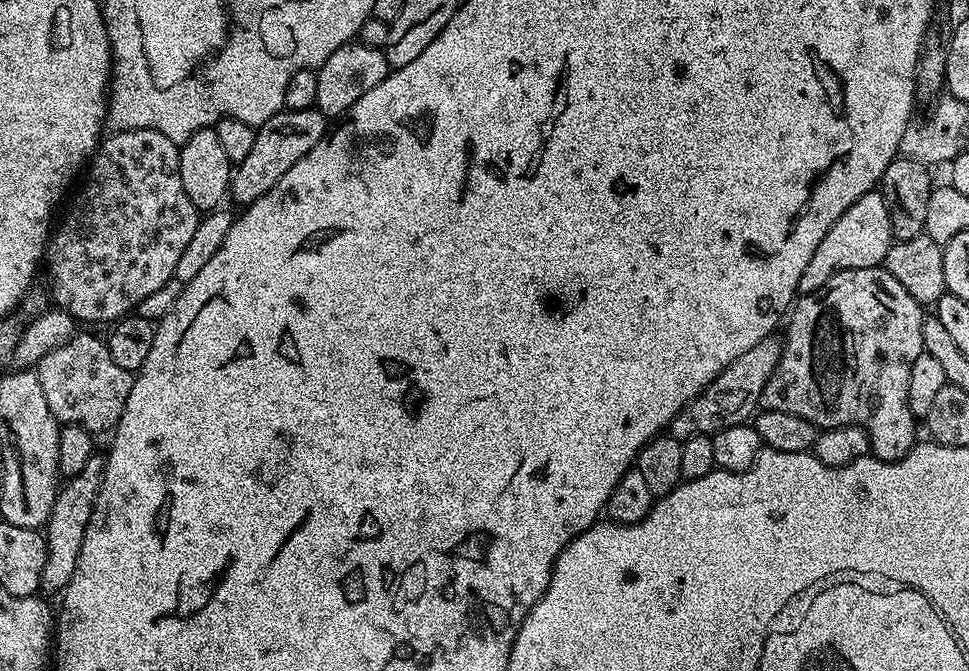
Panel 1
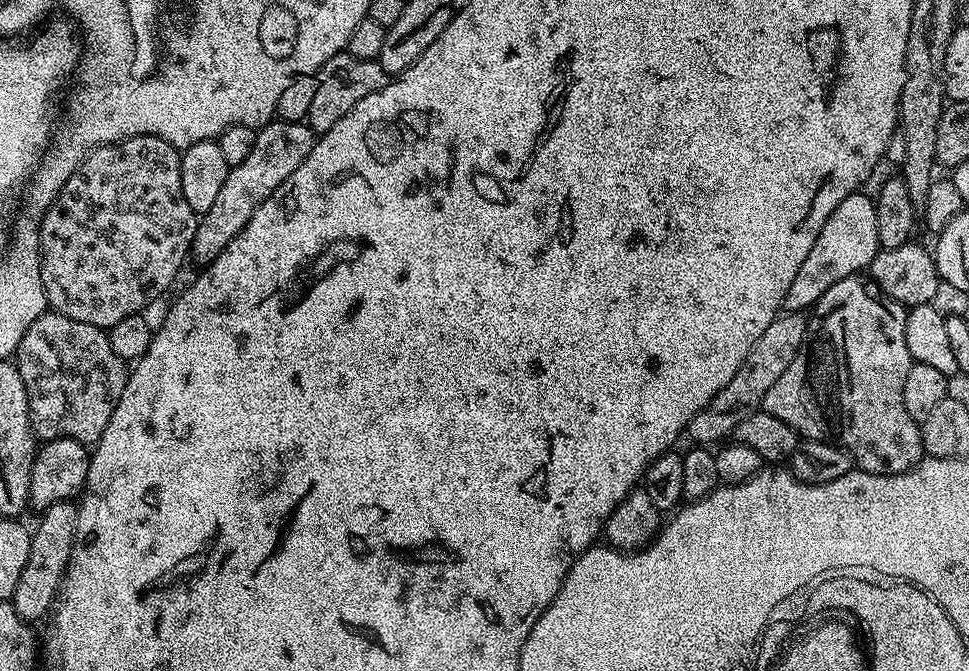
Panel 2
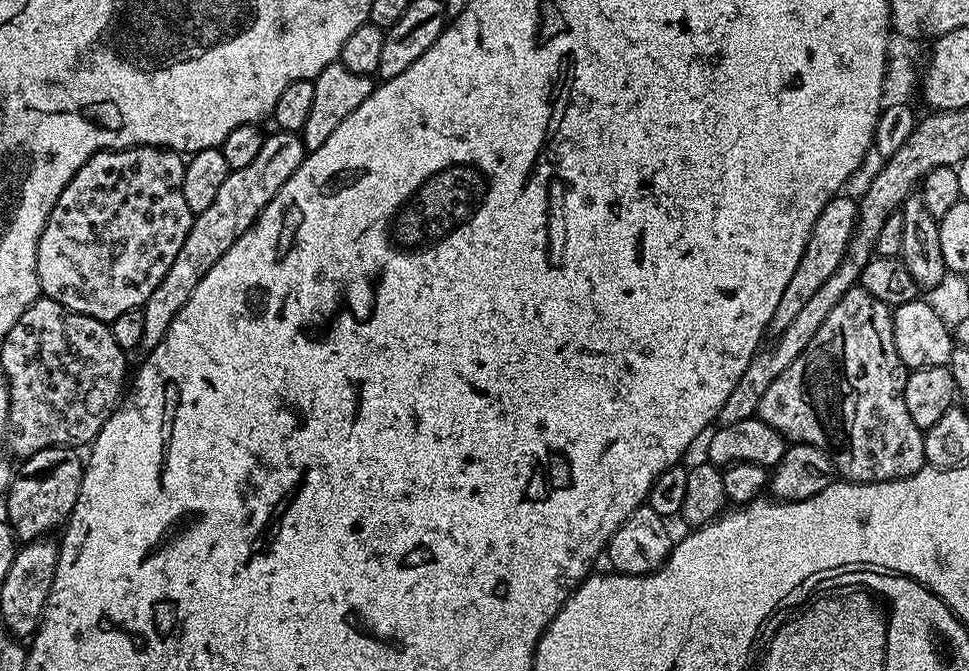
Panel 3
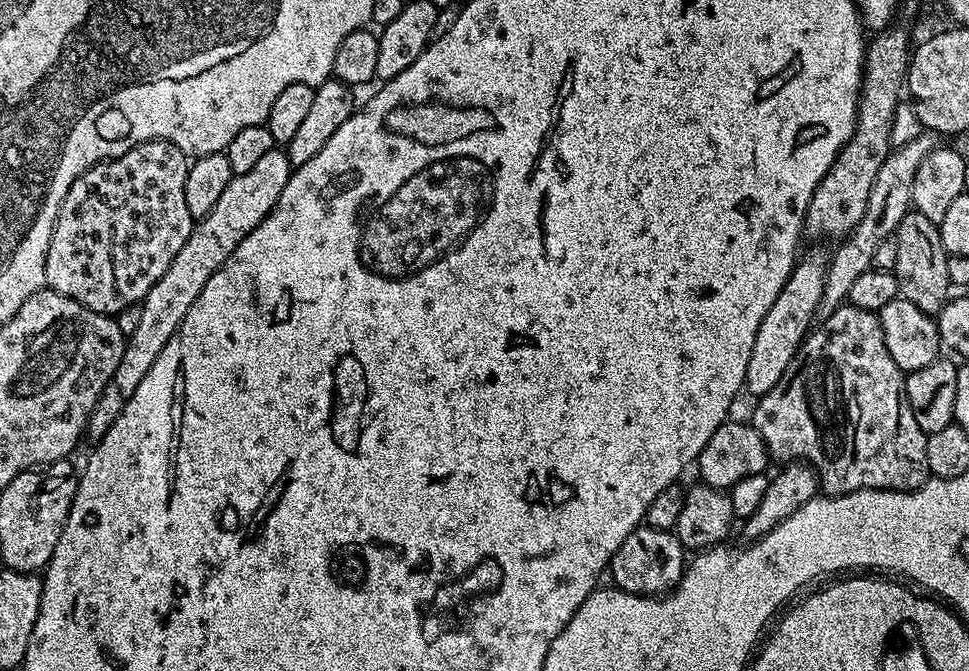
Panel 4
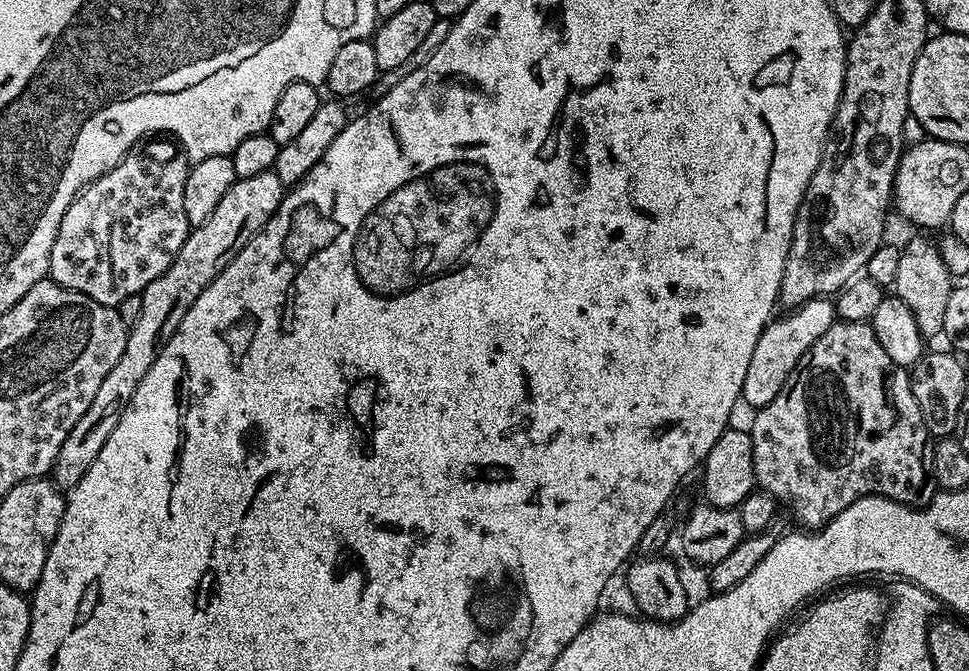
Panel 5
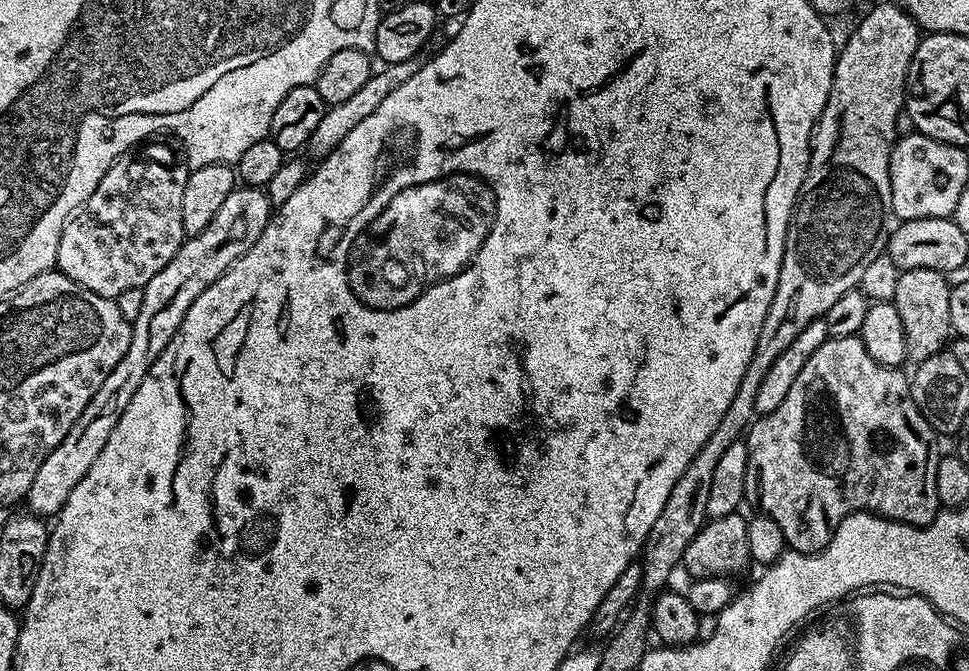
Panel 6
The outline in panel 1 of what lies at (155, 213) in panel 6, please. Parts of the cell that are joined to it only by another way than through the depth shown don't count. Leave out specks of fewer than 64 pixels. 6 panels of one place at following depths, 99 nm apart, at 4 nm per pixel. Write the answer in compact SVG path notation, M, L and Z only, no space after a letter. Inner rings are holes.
M130 130L129 132L113 131L112 136L105 135L101 139L100 147L96 150L96 155L90 161L87 169L88 181L80 188L80 193L76 196L76 201L68 208L68 213L64 217L59 217L58 223L51 229L48 246L46 249L46 268L48 264L48 284L52 287L52 296L56 299L55 307L61 312L69 312L72 319L77 322L85 320L88 324L104 324L115 322L122 316L127 316L133 310L139 309L142 301L150 298L154 290L162 290L166 282L172 279L178 266L178 258L186 254L186 246L190 246L190 238L194 238L194 230L201 222L201 213L196 211L194 202L190 202L190 197L186 195L186 186L182 186L182 174L180 173L180 149L166 134L158 130Z

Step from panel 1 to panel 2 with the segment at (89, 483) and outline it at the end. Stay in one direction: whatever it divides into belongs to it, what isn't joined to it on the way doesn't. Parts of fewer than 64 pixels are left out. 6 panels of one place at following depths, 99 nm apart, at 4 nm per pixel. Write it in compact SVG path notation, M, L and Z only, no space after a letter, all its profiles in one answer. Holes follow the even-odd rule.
M63 500L43 511L40 525L32 532L30 542L30 558L22 568L22 578L14 590L10 601L12 609L23 620L37 622L53 611L57 596L60 595L60 583L64 580L64 572L68 569L70 554L76 537L78 508L71 500Z

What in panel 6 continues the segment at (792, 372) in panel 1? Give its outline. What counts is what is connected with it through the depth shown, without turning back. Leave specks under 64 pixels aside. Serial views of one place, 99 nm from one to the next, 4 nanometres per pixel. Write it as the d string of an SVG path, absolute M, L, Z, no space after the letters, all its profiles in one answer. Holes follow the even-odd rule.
M859 335L838 338L833 336L814 354L810 354L810 362L802 366L802 374L794 378L794 386L790 386L790 391L786 394L786 399L782 401L782 406L770 414L760 416L749 427L746 433L746 443L748 445L748 461L746 462L746 490L744 491L745 501L750 505L757 504L759 511L763 515L774 518L778 526L782 526L785 545L793 552L823 552L824 548L832 541L832 535L836 533L836 527L840 525L848 516L853 516L855 512L872 512L875 516L884 516L888 521L897 520L903 524L914 526L918 530L927 524L935 524L936 516L942 510L938 490L934 486L934 474L938 470L938 462L941 453L936 452L937 433L926 422L926 418L918 410L918 406L912 397L912 386L907 375L903 376L900 368L882 366L882 362L874 362L870 358L869 351L861 342Z

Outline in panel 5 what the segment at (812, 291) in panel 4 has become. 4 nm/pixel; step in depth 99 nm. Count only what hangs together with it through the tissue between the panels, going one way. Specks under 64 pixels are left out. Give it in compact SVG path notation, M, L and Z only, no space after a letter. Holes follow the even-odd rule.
M816 296L808 300L801 308L795 309L785 320L773 319L762 330L762 338L758 338L758 346L754 346L754 354L750 358L750 366L746 370L746 382L742 382L740 391L743 403L748 403L752 410L765 408L793 379L794 373L800 367L808 351L830 330L830 326L836 323L835 303L831 299Z

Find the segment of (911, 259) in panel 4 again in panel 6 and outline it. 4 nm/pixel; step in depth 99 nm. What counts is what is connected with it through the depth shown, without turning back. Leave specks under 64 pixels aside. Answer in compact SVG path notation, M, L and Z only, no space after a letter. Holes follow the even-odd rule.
M929 268L901 271L898 290L891 303L895 304L898 314L902 314L902 326L906 330L908 343L906 354L913 365L926 362L926 358L945 351L953 335L950 326L950 280L945 273Z

